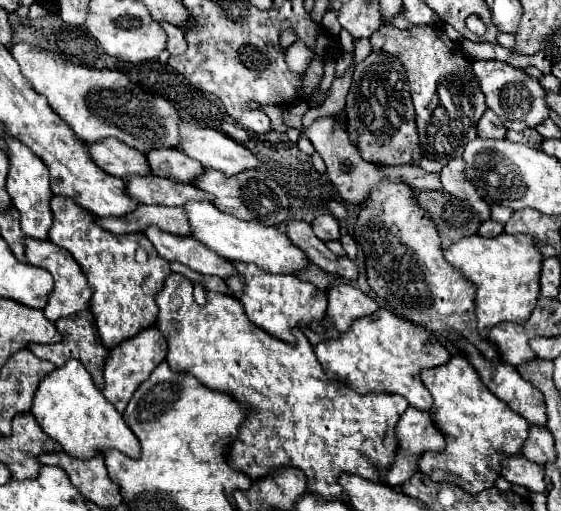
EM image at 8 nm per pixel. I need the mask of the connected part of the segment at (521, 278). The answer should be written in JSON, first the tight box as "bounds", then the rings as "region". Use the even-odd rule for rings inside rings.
{"bounds":[444,234,542,338],"region":[[[478,234],[458,240],[444,258],[450,260],[472,284],[476,284],[476,322],[482,338],[500,322],[526,322],[540,296],[542,252],[536,248],[532,236],[500,234],[496,238],[482,238]]]}

